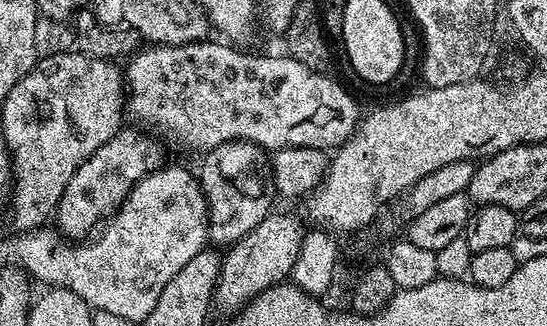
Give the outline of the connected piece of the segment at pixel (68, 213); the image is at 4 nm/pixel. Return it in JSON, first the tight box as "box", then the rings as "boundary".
{"box":[56,130,163,241],"boundary":[[[133,130],[119,131],[112,137],[112,141],[100,145],[100,149],[96,149],[96,153],[92,153],[92,157],[88,157],[88,161],[84,161],[76,173],[72,173],[72,181],[68,181],[64,197],[60,197],[56,208],[56,227],[65,238],[82,241],[93,236],[96,229],[116,214],[134,186],[144,176],[163,166],[163,144],[141,130]]]}

